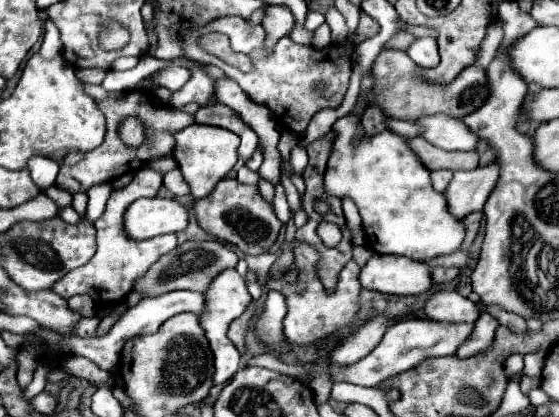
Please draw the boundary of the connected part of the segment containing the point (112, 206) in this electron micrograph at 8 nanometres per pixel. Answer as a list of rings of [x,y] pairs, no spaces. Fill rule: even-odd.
[[[141,168],[127,188],[111,192],[103,216],[95,222],[97,252],[85,266],[77,268],[77,270],[71,270],[67,276],[63,276],[53,286],[53,290],[59,296],[71,298],[75,294],[91,294],[97,302],[113,304],[113,302],[121,300],[123,296],[127,296],[133,290],[135,282],[151,268],[151,264],[155,264],[163,254],[171,252],[177,246],[177,236],[175,234],[155,236],[151,240],[133,240],[125,234],[125,228],[123,228],[123,214],[125,214],[127,206],[133,200],[137,200],[139,196],[157,196],[161,184],[163,184],[163,176],[159,172],[149,170],[149,168]],[[99,294],[103,294],[103,298],[99,298]]]

